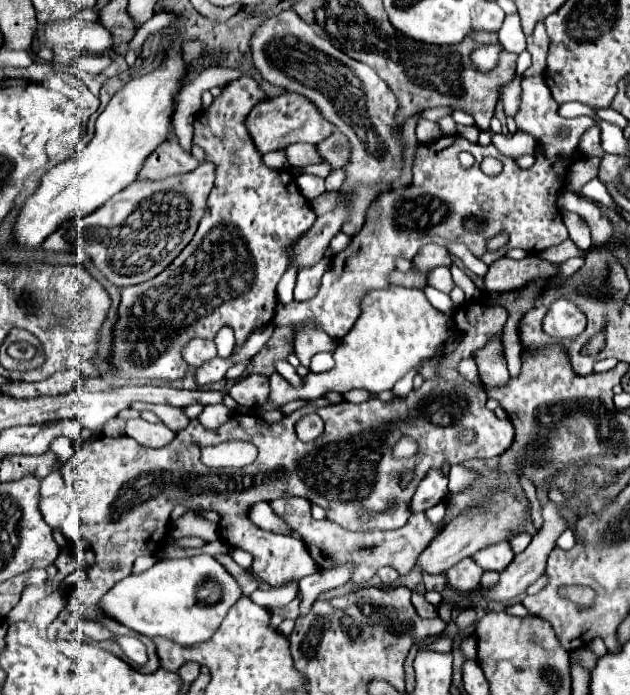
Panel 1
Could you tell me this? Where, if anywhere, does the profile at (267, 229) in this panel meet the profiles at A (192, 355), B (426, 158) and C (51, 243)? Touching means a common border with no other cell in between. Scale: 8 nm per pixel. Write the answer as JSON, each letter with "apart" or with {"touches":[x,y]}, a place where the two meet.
{"A":{"touches":[189,340]},"B":{"touches":[274,312]},"C":{"touches":[192,237]}}

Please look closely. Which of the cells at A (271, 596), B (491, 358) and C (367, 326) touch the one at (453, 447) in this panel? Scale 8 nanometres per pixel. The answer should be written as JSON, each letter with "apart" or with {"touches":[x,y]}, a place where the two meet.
{"A":{"touches":[284,584]},"B":{"touches":[487,344]},"C":{"touches":[452,324]}}

